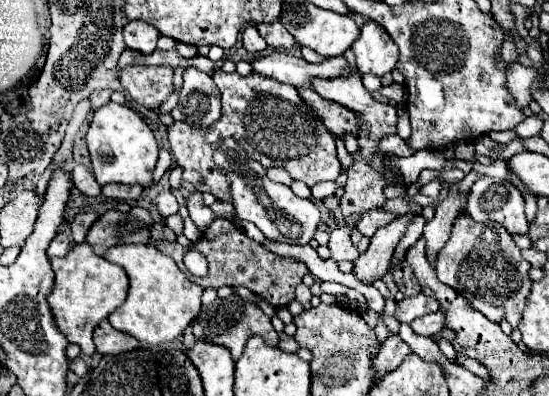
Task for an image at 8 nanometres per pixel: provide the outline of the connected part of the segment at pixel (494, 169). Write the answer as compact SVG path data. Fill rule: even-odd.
M497 160L495 164L488 166L474 162L473 171L481 172L481 174L485 174L485 176L501 178L501 180L505 180L505 182L509 180L509 176L507 176L507 166L505 166L505 162L503 162L503 160Z

